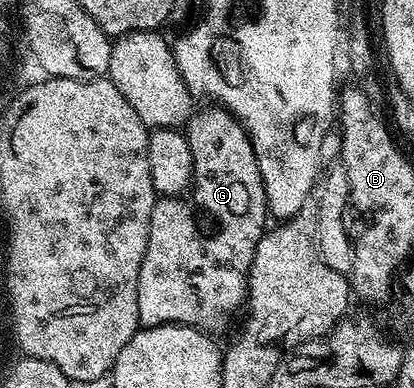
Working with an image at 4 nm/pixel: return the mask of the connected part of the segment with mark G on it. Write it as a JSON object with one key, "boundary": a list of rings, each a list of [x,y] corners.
{"boundary":[[[217,105],[206,106],[206,111],[198,110],[189,117],[189,122],[184,128],[183,134],[189,141],[191,147],[191,157],[193,158],[193,181],[191,184],[190,197],[161,197],[156,200],[151,209],[151,225],[149,226],[149,236],[147,237],[147,249],[143,257],[143,265],[139,269],[139,285],[137,286],[137,296],[139,297],[139,324],[142,328],[163,327],[166,325],[176,325],[178,327],[193,327],[196,331],[206,333],[217,333],[220,327],[225,327],[229,323],[229,314],[237,306],[244,304],[249,290],[249,270],[251,261],[255,257],[255,249],[259,245],[262,235],[267,230],[267,204],[265,202],[265,190],[263,181],[259,173],[259,165],[255,161],[253,146],[249,140],[249,135],[245,132],[241,122],[230,115],[228,111]]]}

